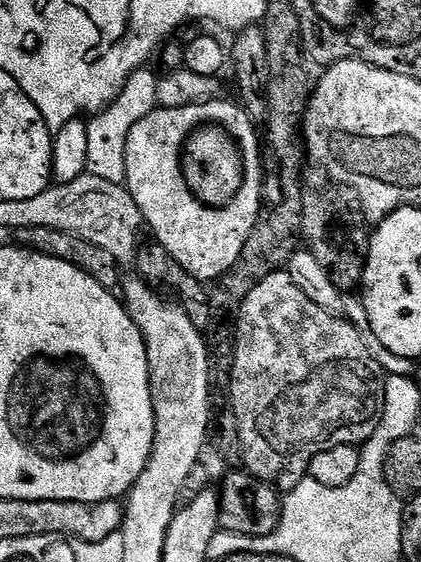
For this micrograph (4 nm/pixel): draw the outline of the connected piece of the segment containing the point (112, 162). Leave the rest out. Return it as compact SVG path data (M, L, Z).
M143 68L132 72L124 84L124 88L112 100L105 110L98 111L86 122L88 132L88 164L86 173L92 176L100 176L100 180L108 180L108 184L123 185L126 180L126 145L128 144L128 132L144 120L158 106L156 100L156 88L159 75L153 69Z

